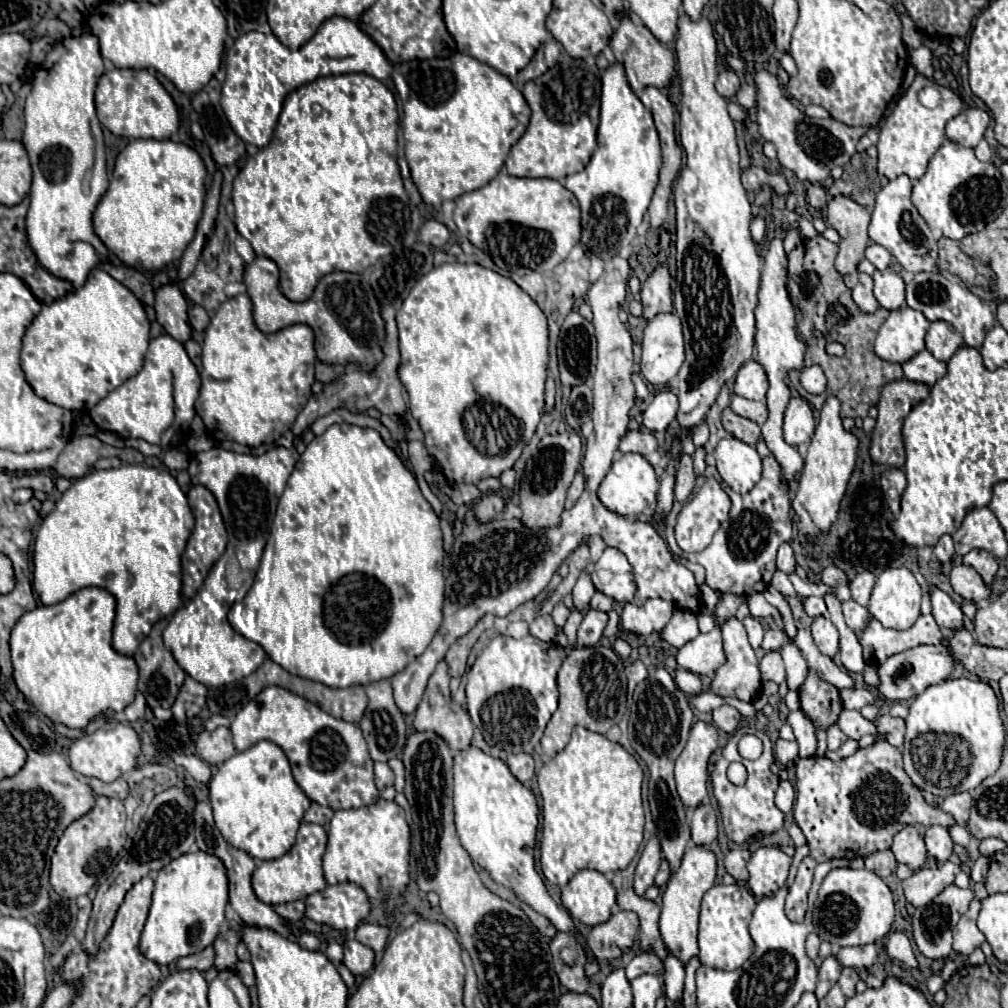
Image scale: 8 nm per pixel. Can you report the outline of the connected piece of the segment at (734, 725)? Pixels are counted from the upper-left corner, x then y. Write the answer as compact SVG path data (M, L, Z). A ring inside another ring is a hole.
M722 705L722 707L718 707L718 709L712 711L714 725L718 729L722 729L724 733L728 733L728 735L732 735L738 729L740 719L742 719L742 715L734 707L730 707L730 705Z

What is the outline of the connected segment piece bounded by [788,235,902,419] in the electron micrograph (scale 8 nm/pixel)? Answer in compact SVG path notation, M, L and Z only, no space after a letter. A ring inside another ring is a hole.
M822 235L814 239L804 239L802 245L794 247L788 255L788 291L792 303L800 313L804 313L804 321L798 325L798 335L806 343L806 367L820 365L826 375L826 391L820 395L812 395L800 385L800 373L790 371L790 381L798 389L798 393L816 409L820 409L828 395L836 395L842 401L842 417L866 417L870 405L878 403L882 387L892 379L900 379L902 371L898 365L886 363L878 359L874 353L874 339L884 323L888 311L878 309L876 313L862 313L858 305L852 301L850 289L844 285L842 275L834 269L834 259L838 253L838 245L830 243ZM842 341L846 347L846 355L832 357L826 353L826 343Z

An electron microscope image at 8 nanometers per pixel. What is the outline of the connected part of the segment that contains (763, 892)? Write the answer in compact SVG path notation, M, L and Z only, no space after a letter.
M758 847L748 861L752 893L756 897L774 895L786 883L790 863L792 859L778 847Z

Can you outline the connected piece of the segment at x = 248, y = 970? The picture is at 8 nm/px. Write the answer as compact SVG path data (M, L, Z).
M238 961L238 963L236 963L236 973L240 975L240 979L244 981L246 987L255 985L255 975L254 969L252 969L252 963L242 963L242 961Z

